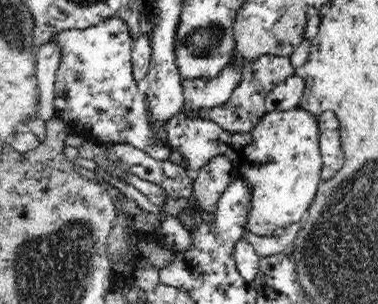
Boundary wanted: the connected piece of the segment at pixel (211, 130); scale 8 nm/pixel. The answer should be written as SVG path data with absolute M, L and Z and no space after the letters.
M228 63L215 78L183 79L183 110L167 121L166 144L173 151L180 151L187 161L187 171L192 176L216 155L228 159L236 169L233 177L245 181L249 195L249 212L243 223L244 231L271 237L300 221L317 194L323 169L319 120L316 114L302 107L288 111L267 111L252 130L240 133L224 130L218 122L196 114L229 104L232 91L241 78L242 71L237 71L236 67Z

